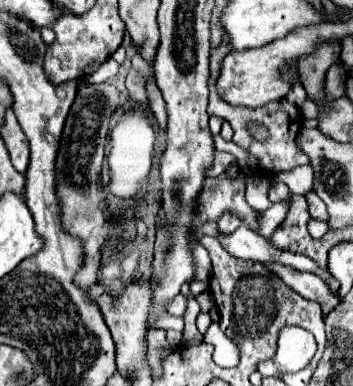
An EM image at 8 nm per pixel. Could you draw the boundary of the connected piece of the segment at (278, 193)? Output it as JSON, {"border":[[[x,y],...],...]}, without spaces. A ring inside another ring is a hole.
{"border":[[[276,182],[276,186],[270,188],[270,200],[272,202],[286,202],[290,200],[290,190],[284,182]]]}

